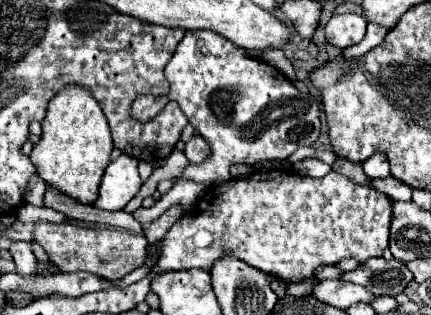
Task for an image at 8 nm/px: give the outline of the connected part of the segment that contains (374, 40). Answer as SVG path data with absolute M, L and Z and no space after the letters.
M370 21L370 23L368 23L366 37L364 37L360 43L356 43L354 47L348 47L346 51L342 51L342 53L344 53L344 57L348 57L348 59L362 57L364 53L368 53L368 51L372 51L374 47L378 47L378 45L380 45L380 43L386 39L388 31L390 31L388 27L384 27L384 25L378 25L378 23Z

